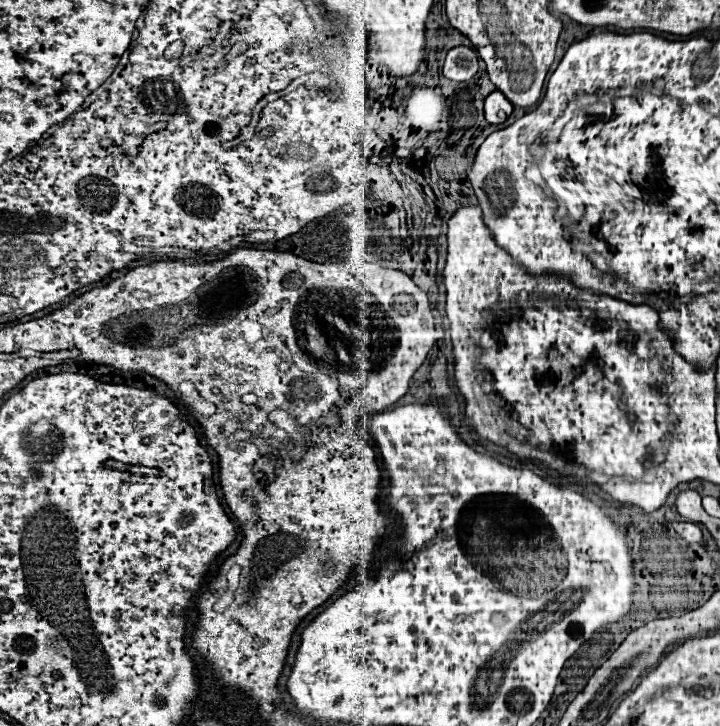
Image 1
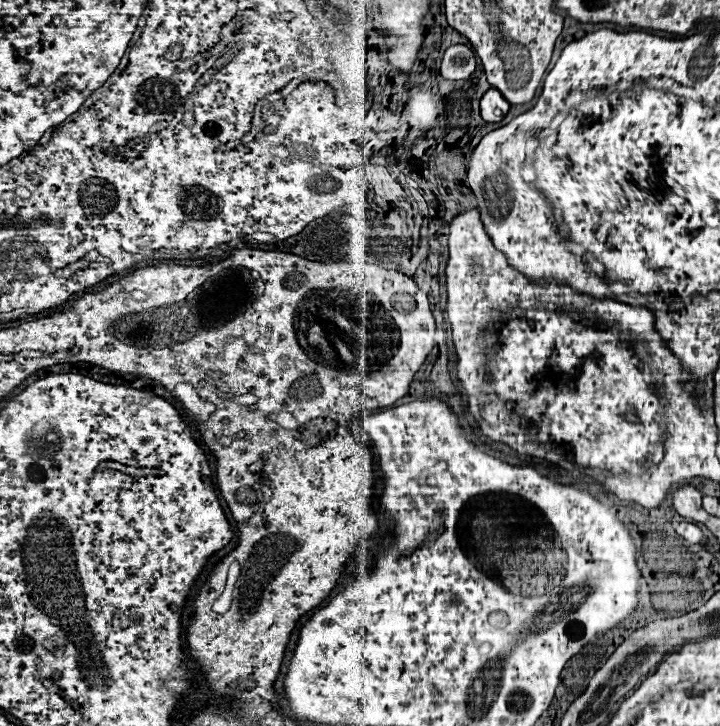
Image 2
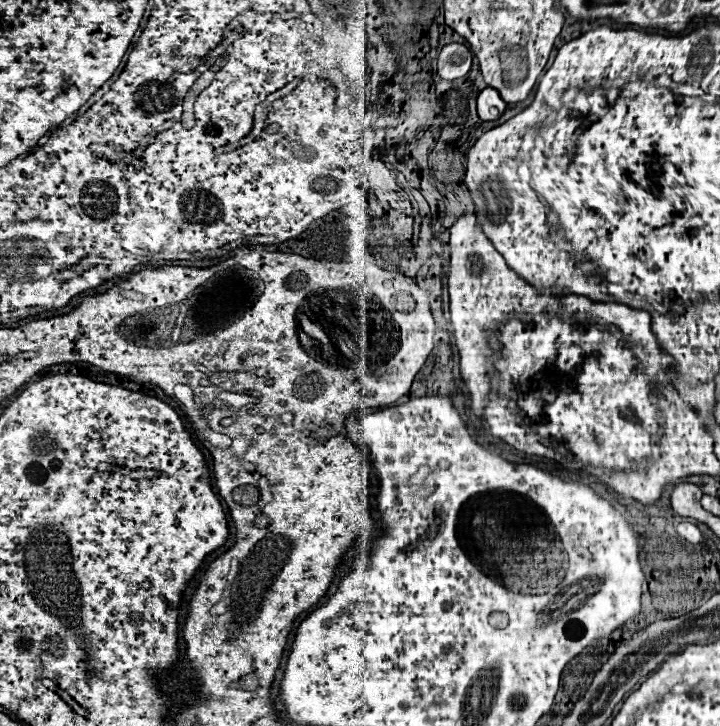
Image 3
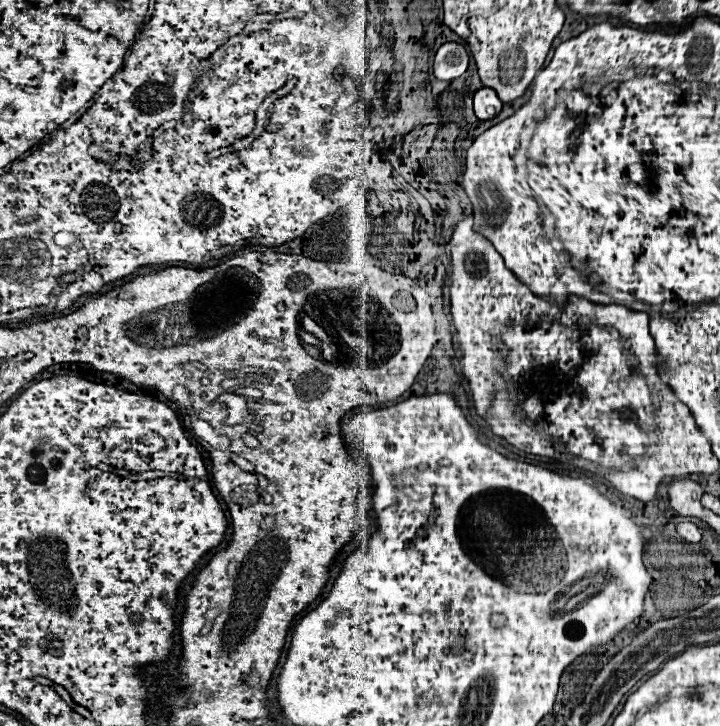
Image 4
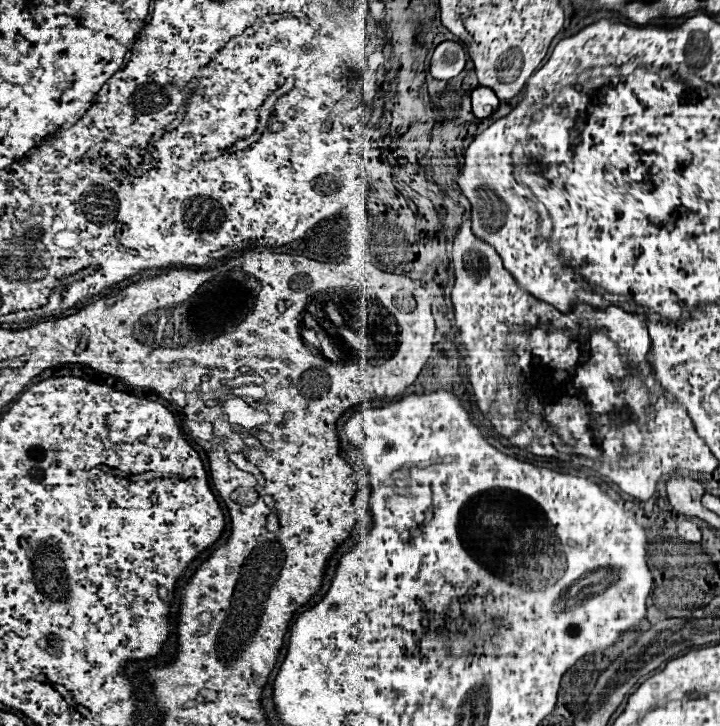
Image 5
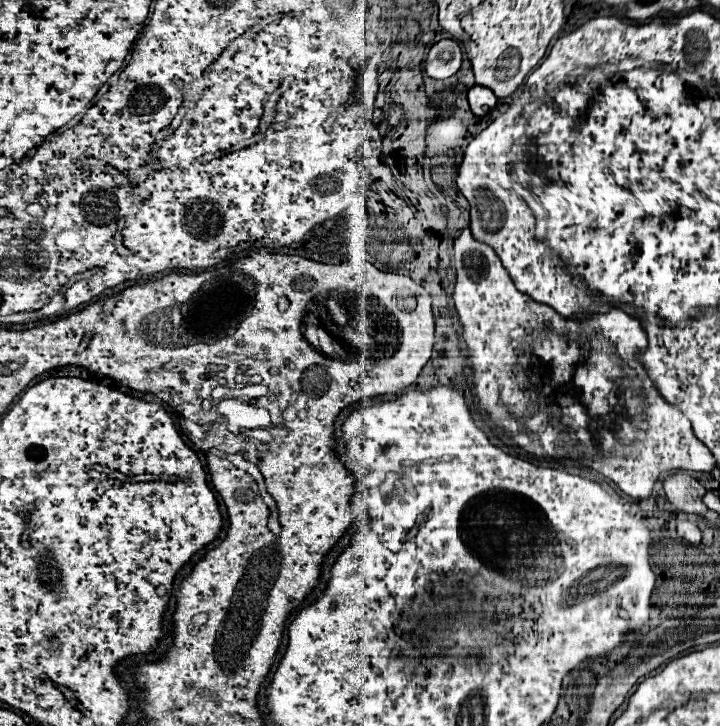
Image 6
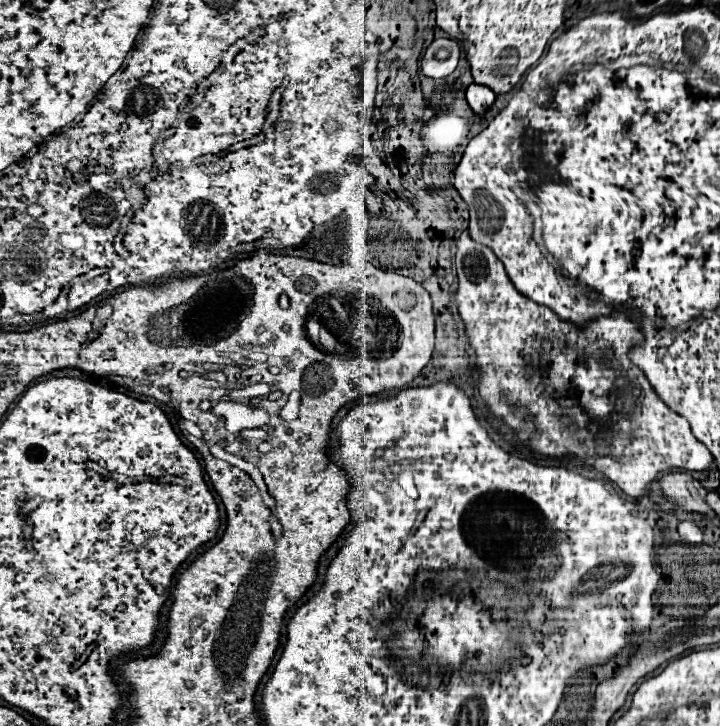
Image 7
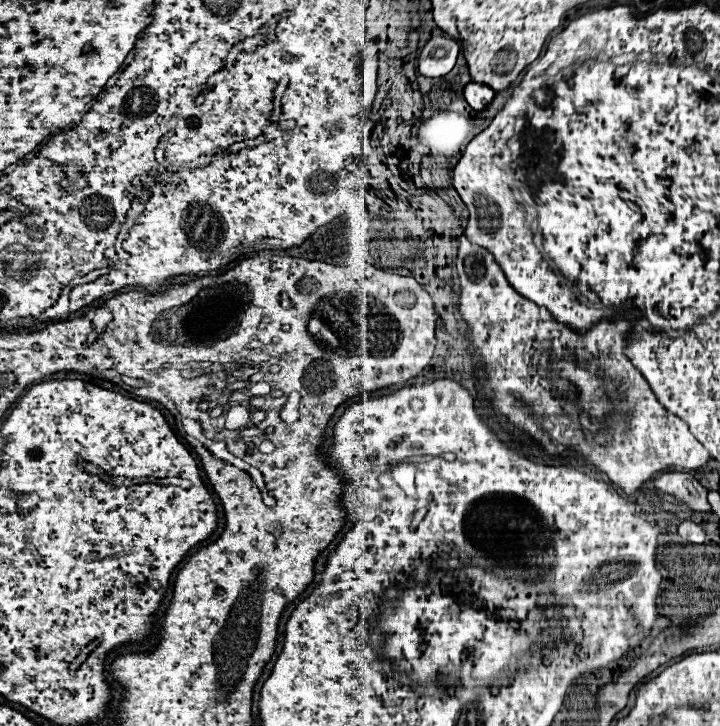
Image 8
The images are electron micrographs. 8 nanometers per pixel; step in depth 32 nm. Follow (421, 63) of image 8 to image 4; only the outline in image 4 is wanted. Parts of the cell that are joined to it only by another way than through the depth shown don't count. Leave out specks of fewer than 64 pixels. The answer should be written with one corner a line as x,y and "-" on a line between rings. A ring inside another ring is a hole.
446,42
434,54
434,68
432,74
438,80
454,80
466,72
470,62
470,54
462,44

